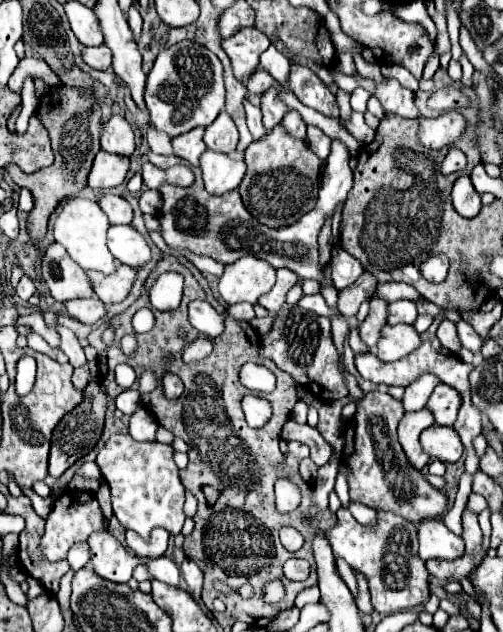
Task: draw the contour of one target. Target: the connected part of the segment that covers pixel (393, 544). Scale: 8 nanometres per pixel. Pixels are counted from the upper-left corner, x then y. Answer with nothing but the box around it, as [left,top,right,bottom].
[327,511,429,615]

